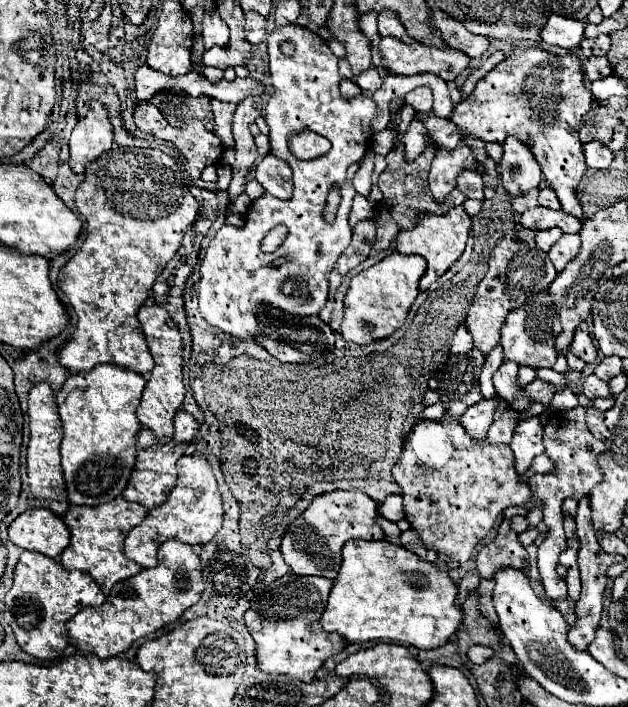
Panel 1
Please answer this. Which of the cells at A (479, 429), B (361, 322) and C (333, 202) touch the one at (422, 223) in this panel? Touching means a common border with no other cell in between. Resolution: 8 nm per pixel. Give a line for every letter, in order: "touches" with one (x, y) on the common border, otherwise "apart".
A: apart
B: touches (421, 257)
C: apart

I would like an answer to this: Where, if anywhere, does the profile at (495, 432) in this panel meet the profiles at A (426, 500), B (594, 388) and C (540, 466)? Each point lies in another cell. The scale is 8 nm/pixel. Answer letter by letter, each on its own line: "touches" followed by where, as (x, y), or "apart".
A: touches (496, 444)
B: apart
C: apart

